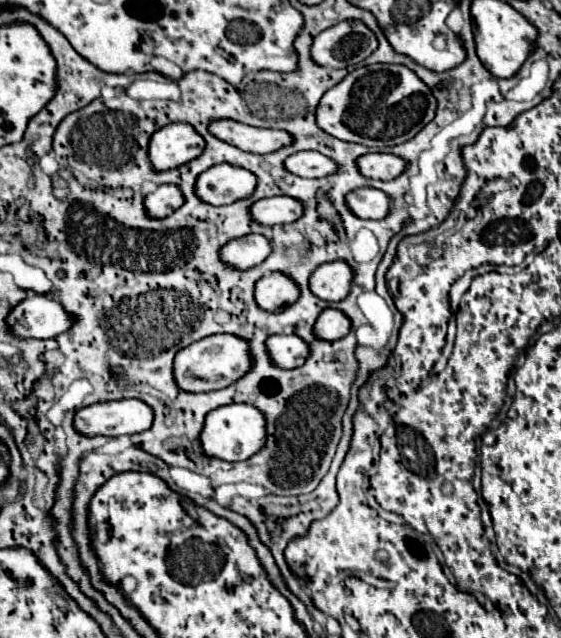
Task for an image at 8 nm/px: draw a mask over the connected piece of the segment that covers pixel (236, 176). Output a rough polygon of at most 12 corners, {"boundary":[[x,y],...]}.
{"boundary":[[212,166],[196,194],[212,206],[246,200],[256,174]]}

